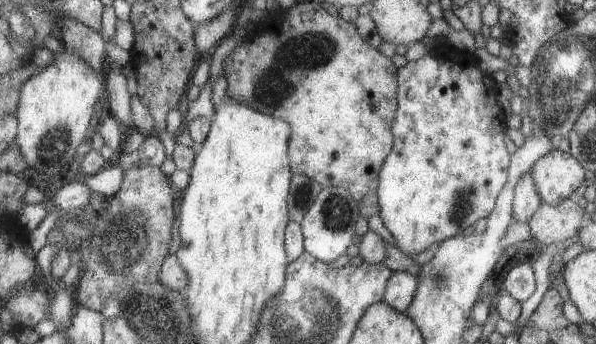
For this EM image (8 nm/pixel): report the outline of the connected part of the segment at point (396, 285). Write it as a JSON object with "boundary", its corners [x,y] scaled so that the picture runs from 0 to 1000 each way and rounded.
{"boundary":[[[661,788],[654,805],[643,875],[678,913],[698,858],[703,805],[686,788]]]}

